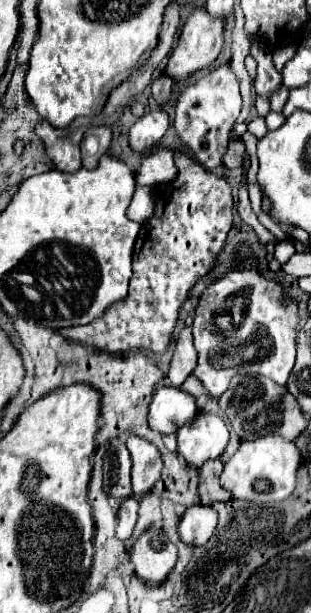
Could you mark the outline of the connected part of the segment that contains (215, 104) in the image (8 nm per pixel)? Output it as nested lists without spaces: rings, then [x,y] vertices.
[[[229,63],[211,69],[207,75],[191,79],[181,91],[175,107],[173,125],[181,143],[189,149],[189,153],[207,169],[215,169],[221,165],[223,155],[227,151],[231,129],[241,111],[241,95],[239,81]]]

